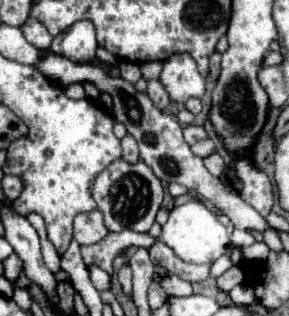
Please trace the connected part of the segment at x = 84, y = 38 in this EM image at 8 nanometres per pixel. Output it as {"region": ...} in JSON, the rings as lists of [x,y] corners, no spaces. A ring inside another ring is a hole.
{"region":[[[78,20],[76,24],[60,32],[50,46],[52,52],[60,52],[70,60],[94,60],[96,48],[96,32],[90,20]]]}

